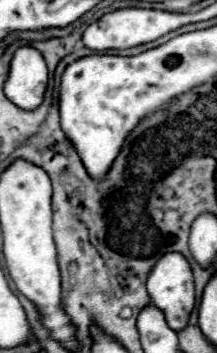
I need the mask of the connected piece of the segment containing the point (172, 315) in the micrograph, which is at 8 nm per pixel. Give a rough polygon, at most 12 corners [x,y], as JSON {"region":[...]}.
{"region":[[181,253],[159,259],[147,279],[151,303],[173,331],[195,307],[193,273]]}

